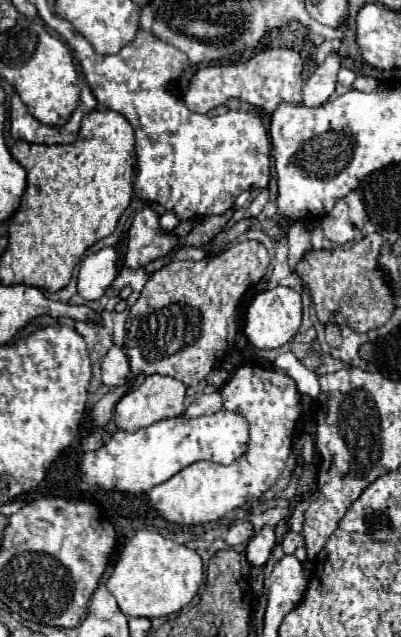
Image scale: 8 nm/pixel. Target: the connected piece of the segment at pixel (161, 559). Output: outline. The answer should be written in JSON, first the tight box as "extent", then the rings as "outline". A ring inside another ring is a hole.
{"extent":[106,530,204,618],"outline":[[[138,530],[122,548],[120,558],[114,566],[106,588],[116,598],[118,608],[126,616],[144,616],[144,618],[162,618],[180,612],[190,600],[198,594],[198,588],[204,578],[204,568],[200,556],[176,544],[158,532]]]}

